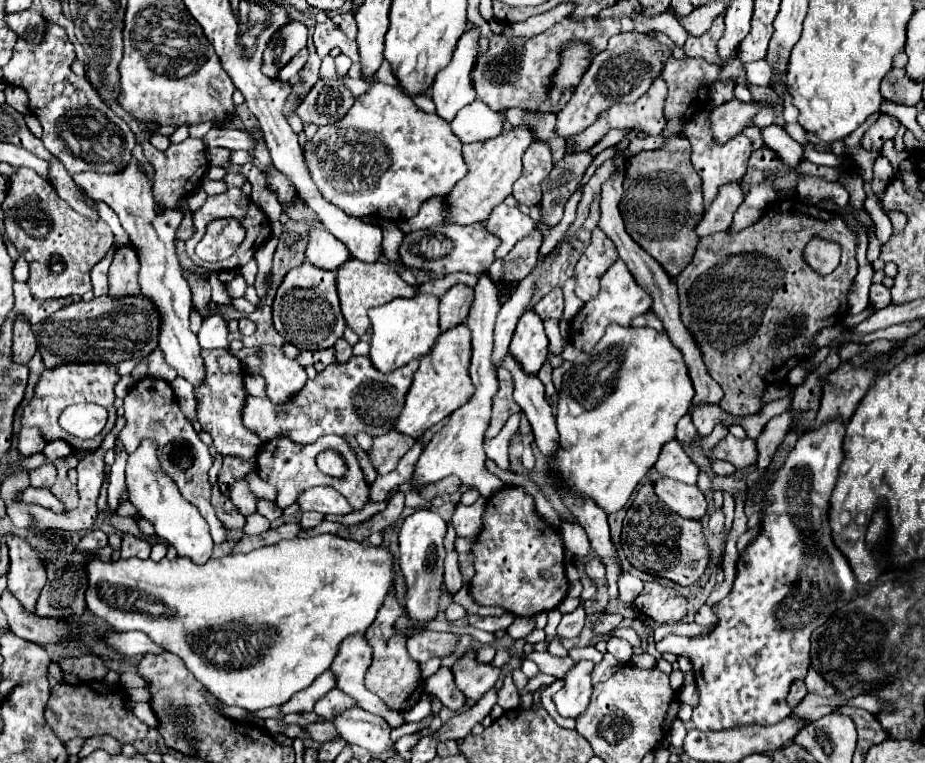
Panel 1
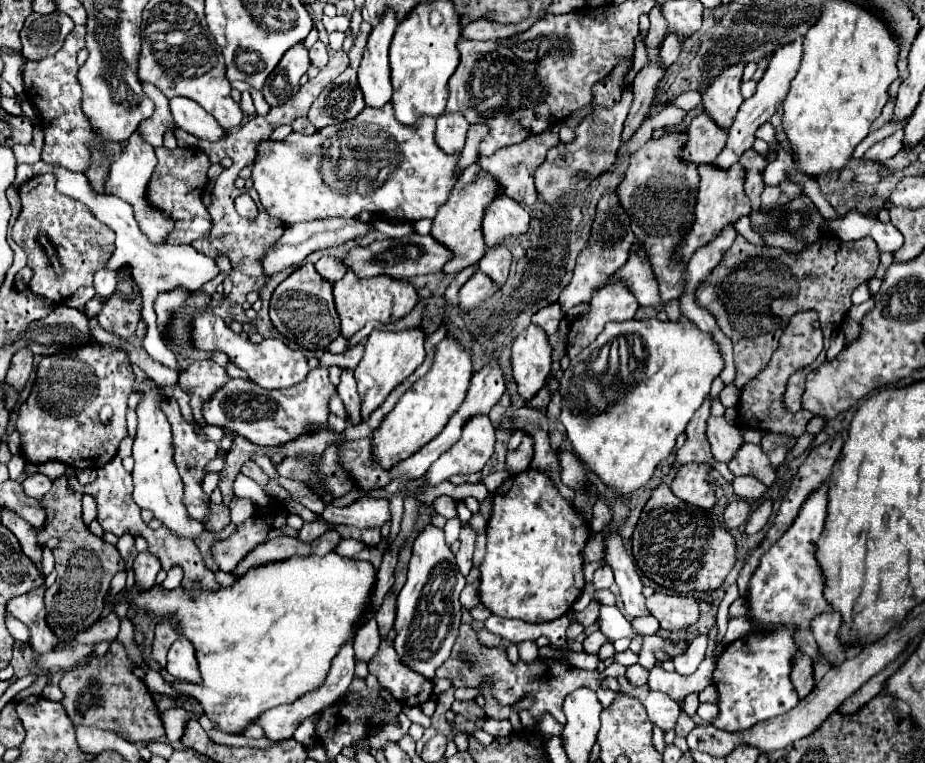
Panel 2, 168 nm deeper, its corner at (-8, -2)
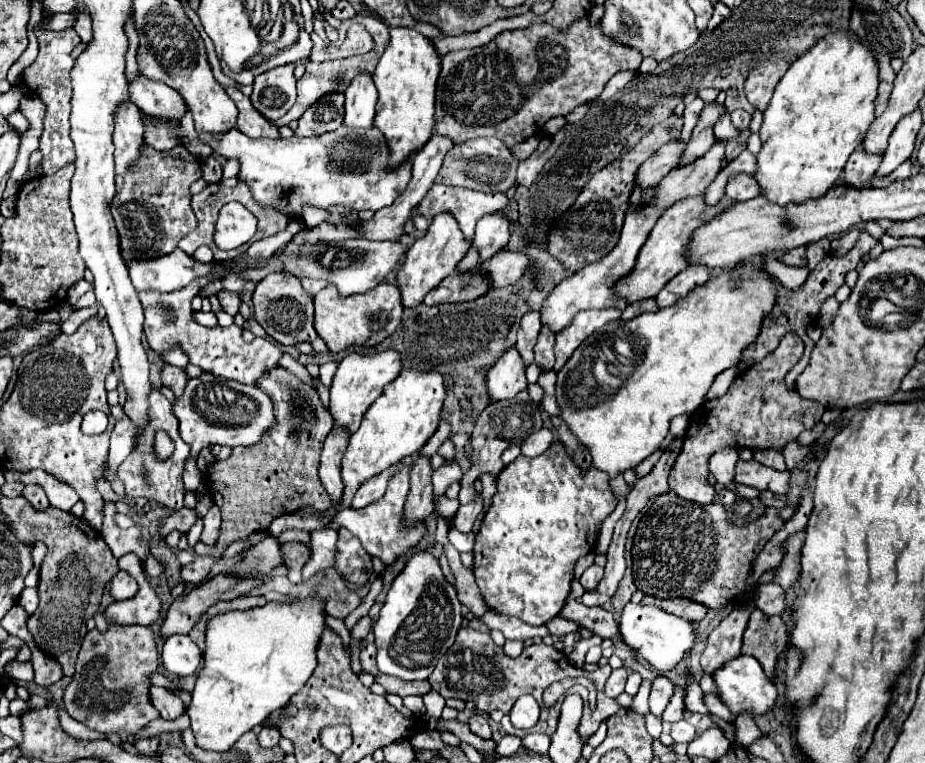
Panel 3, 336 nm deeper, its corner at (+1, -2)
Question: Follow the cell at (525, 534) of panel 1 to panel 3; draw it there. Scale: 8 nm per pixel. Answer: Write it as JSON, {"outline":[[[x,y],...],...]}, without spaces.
{"outline":[[[552,442],[550,448],[536,456],[536,458],[528,458],[528,456],[518,456],[512,464],[508,464],[498,476],[496,476],[496,496],[492,500],[492,506],[488,508],[484,520],[482,520],[482,526],[480,526],[480,532],[476,536],[476,544],[474,544],[474,574],[476,574],[476,584],[480,586],[480,592],[488,604],[490,610],[498,612],[498,614],[506,614],[506,616],[516,616],[520,620],[524,620],[526,624],[530,626],[542,626],[546,624],[548,620],[552,620],[554,616],[558,616],[558,612],[562,610],[568,594],[570,594],[570,584],[572,584],[572,578],[574,578],[574,564],[580,556],[586,556],[590,550],[592,550],[592,544],[596,544],[598,540],[598,534],[600,534],[600,528],[602,528],[602,522],[606,520],[608,514],[612,514],[612,510],[616,508],[618,504],[618,498],[614,496],[612,488],[610,488],[610,476],[606,472],[600,472],[596,470],[594,466],[588,466],[588,470],[580,470],[576,466],[576,462],[566,454],[566,448],[562,442]]]}

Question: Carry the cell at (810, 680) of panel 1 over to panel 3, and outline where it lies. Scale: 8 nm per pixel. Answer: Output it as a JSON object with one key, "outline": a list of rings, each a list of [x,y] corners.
{"outline":[[[682,688],[674,690],[674,696],[670,700],[670,704],[666,706],[666,710],[662,712],[662,720],[664,722],[678,722],[684,720],[684,698],[682,698]]]}

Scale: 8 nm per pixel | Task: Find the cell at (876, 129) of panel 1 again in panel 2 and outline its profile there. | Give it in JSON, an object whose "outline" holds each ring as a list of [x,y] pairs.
{"outline":[[[897,130],[895,134],[891,134],[889,138],[875,142],[867,152],[865,152],[865,160],[877,160],[877,162],[885,162],[889,158],[893,158],[899,150],[903,148],[903,130]]]}

